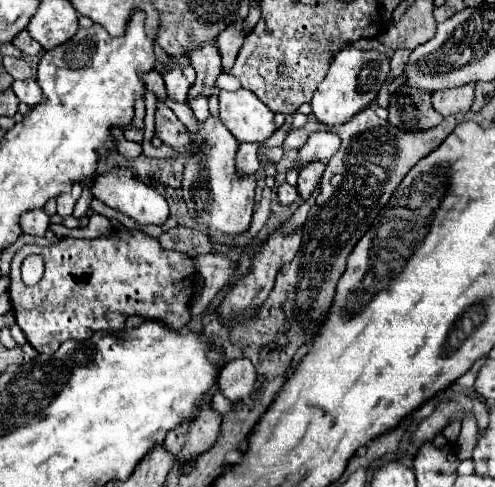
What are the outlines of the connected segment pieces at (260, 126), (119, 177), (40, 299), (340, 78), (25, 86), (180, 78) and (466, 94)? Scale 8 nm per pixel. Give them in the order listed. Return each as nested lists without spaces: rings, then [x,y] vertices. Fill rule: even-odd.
[[[220,90],[220,120],[238,142],[262,142],[274,130],[274,112],[250,90]]]
[[[110,170],[102,176],[98,176],[94,180],[94,186],[92,186],[92,194],[94,198],[102,200],[106,206],[130,216],[136,224],[156,224],[156,226],[162,226],[168,218],[168,202],[164,196],[160,196],[154,188],[138,182],[130,170]]]
[[[120,226],[112,238],[62,238],[50,246],[24,246],[12,258],[10,270],[10,302],[16,314],[16,322],[22,328],[26,340],[44,354],[54,354],[58,346],[66,340],[86,340],[94,332],[118,332],[124,328],[124,322],[130,314],[142,318],[164,320],[172,328],[184,328],[190,320],[190,300],[192,300],[192,282],[194,282],[192,260],[186,254],[160,248],[158,240],[144,234],[140,226],[126,228]],[[38,254],[44,258],[44,276],[36,286],[26,286],[20,278],[20,264],[24,258]]]
[[[354,46],[344,48],[332,60],[328,74],[318,84],[318,88],[312,96],[312,102],[310,102],[312,114],[316,116],[318,122],[326,124],[328,128],[348,122],[350,118],[356,116],[356,112],[366,110],[376,100],[378,90],[382,88],[388,74],[390,74],[390,58],[386,54],[376,52],[376,50],[362,52]]]
[[[34,78],[14,80],[14,82],[12,82],[12,90],[14,90],[14,94],[18,96],[18,100],[24,102],[24,104],[28,104],[28,106],[38,104],[38,102],[40,102],[40,96],[42,96],[40,86],[38,86],[38,82],[36,82]]]
[[[170,70],[164,74],[164,84],[166,84],[166,92],[170,94],[172,102],[186,102],[188,90],[190,90],[190,82],[184,78],[182,70]]]
[[[464,84],[458,88],[448,88],[448,90],[432,94],[432,106],[442,116],[466,112],[472,106],[472,100],[474,100],[474,88],[470,84]]]

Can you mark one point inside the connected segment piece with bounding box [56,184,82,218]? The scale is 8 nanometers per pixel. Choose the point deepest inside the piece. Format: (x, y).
(66, 201)

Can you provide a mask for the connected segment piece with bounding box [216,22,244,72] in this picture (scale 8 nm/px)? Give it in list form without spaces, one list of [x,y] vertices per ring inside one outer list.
[[[236,22],[232,26],[228,26],[220,36],[218,36],[218,50],[220,50],[220,58],[222,58],[222,70],[230,72],[230,68],[234,66],[234,60],[238,56],[238,50],[244,42],[244,36],[240,34],[242,22]]]

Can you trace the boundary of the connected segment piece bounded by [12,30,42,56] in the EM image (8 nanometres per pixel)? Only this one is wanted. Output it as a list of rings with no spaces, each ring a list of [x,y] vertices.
[[[26,30],[20,32],[20,34],[14,38],[12,44],[14,44],[14,46],[16,46],[24,56],[36,56],[36,54],[42,52],[42,46],[40,46],[38,42],[34,42],[32,36],[28,36]]]

